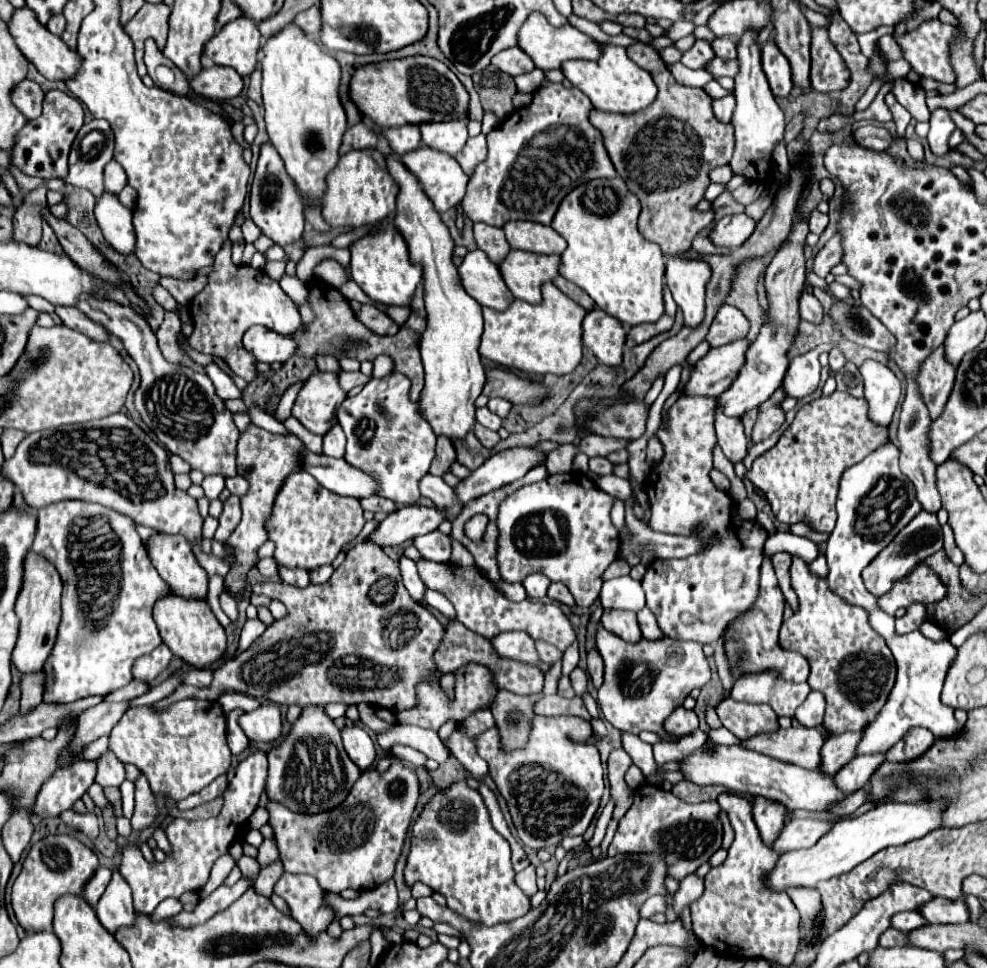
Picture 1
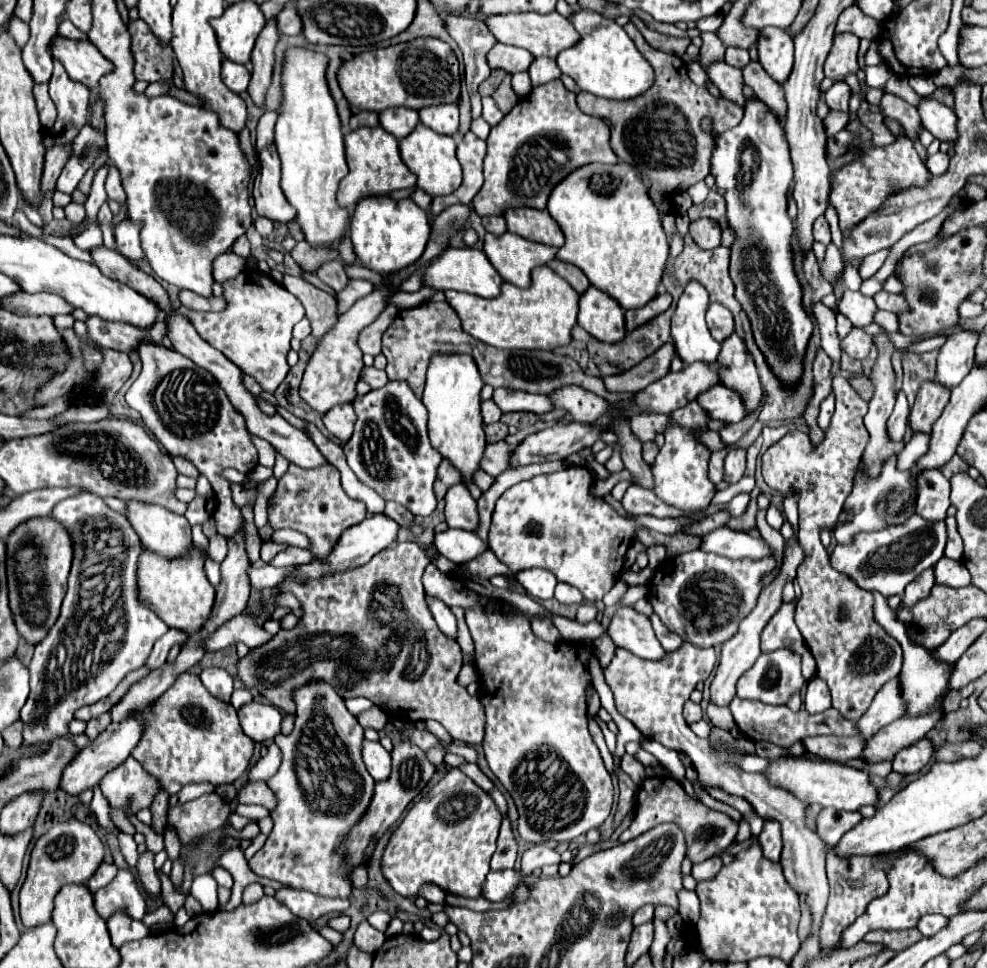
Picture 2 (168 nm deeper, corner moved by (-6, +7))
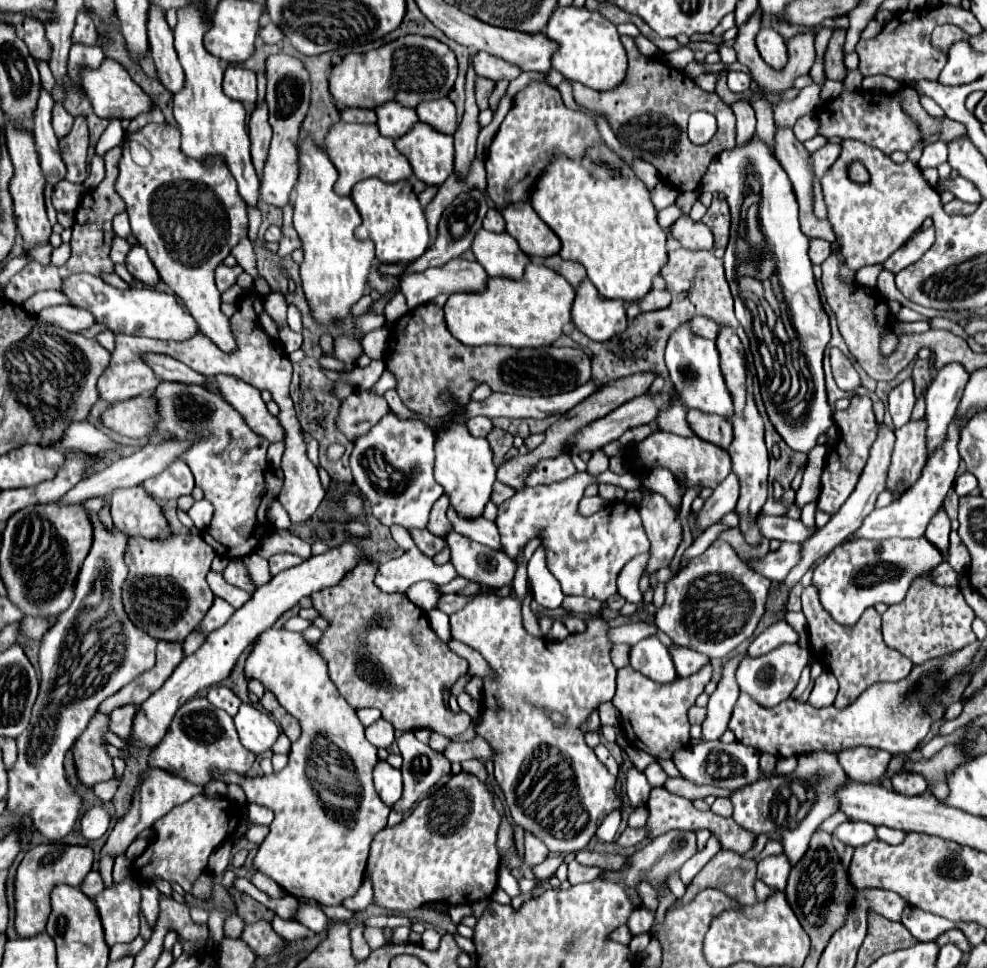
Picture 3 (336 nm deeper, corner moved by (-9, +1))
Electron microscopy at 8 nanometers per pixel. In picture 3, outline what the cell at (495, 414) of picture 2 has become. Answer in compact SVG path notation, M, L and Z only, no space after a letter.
M476 416L476 418L470 418L470 422L468 422L468 430L472 430L472 434L476 434L476 436L488 436L488 432L492 428L494 428L494 424L486 416Z

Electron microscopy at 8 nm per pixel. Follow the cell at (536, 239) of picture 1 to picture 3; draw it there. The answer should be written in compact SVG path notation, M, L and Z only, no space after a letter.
M520 202L516 206L506 206L502 210L502 216L506 220L506 232L518 240L520 248L526 254L546 258L560 252L560 238L550 226L542 222L542 218L534 212L530 204Z

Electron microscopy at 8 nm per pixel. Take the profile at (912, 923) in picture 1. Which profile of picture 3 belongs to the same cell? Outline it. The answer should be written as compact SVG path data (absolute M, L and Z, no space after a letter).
M950 928L950 930L946 930L946 932L942 932L936 940L934 940L938 946L944 946L944 944L954 944L954 946L958 946L962 952L968 952L970 948L968 948L968 940L964 938L964 934L962 934L962 930L958 930L958 928Z

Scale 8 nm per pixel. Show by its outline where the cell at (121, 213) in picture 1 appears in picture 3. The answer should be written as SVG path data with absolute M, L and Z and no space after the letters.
M140 244L130 246L130 252L126 254L126 268L142 284L154 286L160 280L154 264L150 262L150 258L146 254L146 248L140 246Z

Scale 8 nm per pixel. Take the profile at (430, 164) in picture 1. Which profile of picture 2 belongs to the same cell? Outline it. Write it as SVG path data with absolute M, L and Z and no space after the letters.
M419 124L409 136L399 140L399 150L403 162L417 176L417 188L425 190L429 196L451 194L461 184L461 166L455 156L455 140L453 136L437 134L431 128Z

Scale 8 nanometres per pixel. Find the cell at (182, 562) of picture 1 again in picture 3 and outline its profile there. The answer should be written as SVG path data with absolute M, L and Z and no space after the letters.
M142 486L116 490L110 498L110 512L114 526L126 536L164 540L172 534L162 508L142 490Z

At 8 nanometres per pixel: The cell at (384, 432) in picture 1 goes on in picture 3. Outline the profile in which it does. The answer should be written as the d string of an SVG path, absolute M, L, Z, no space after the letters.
M392 410L376 424L372 430L358 440L354 440L354 448L350 454L350 470L360 494L370 502L372 514L384 524L400 524L404 528L426 528L428 514L432 504L442 496L442 486L434 480L434 432L426 422L418 418L400 418Z

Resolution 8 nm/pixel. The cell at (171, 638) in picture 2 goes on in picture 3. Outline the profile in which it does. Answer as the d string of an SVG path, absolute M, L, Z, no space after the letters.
M216 598L214 604L212 604L212 608L208 610L208 614L204 616L204 620L200 622L198 628L202 630L204 636L208 636L212 630L220 628L232 616L232 612L234 612L234 608L224 598Z

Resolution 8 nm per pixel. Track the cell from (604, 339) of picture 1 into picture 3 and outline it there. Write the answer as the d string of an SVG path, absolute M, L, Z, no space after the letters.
M586 280L576 290L576 300L572 306L572 322L588 338L606 342L626 330L624 302L602 298L596 286L590 280Z

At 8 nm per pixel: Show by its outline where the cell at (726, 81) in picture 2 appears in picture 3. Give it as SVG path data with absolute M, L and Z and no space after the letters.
M736 100L730 108L732 108L732 112L736 114L736 120L738 120L736 144L744 144L744 142L748 142L748 138L754 136L754 130L756 130L754 110L752 110L748 100Z

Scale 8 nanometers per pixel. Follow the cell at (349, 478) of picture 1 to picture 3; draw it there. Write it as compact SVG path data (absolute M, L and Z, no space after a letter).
M218 374L214 376L218 382L218 390L222 398L240 412L244 422L252 432L266 438L270 444L284 442L286 432L276 416L272 416L266 408L266 404L260 398L260 390L246 384L244 380L230 376L230 374Z

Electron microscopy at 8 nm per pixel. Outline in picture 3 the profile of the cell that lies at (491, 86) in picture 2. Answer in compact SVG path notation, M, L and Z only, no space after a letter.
M478 78L476 80L476 102L478 102L480 110L488 108L488 98L490 98L494 86L496 86L496 82L492 82L488 78Z

